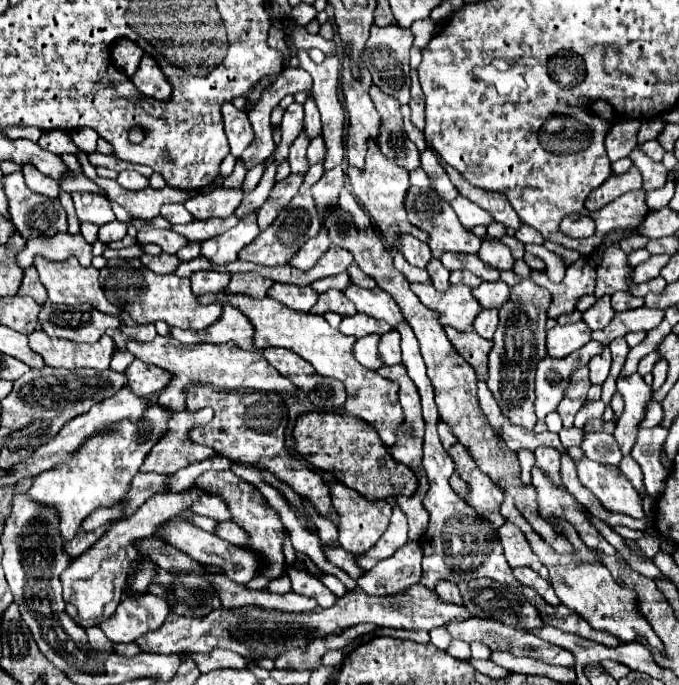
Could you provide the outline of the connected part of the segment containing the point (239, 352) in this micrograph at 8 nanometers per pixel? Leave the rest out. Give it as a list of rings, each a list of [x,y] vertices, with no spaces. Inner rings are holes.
[[[156,337],[152,343],[142,343],[142,345],[136,343],[136,341],[130,341],[128,351],[132,351],[132,355],[142,359],[144,363],[158,365],[158,367],[172,373],[170,385],[158,397],[158,403],[168,411],[180,412],[185,410],[186,403],[183,402],[183,391],[186,391],[190,385],[212,385],[216,389],[226,389],[226,391],[254,389],[254,391],[286,393],[286,395],[292,395],[292,397],[298,395],[296,385],[288,377],[280,375],[272,365],[268,365],[266,359],[258,351],[244,351],[244,349],[236,347],[234,343],[182,345],[176,339]]]

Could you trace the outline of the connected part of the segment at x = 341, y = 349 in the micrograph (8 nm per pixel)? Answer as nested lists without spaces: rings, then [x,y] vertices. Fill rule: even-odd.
[[[226,295],[226,303],[242,311],[254,327],[254,347],[266,349],[266,347],[284,347],[306,359],[318,375],[322,377],[334,377],[344,383],[346,387],[346,403],[344,411],[364,419],[372,427],[376,427],[376,433],[380,435],[382,443],[386,447],[394,445],[396,437],[394,431],[402,423],[402,407],[398,403],[398,385],[382,379],[376,371],[370,371],[362,367],[354,355],[352,355],[352,345],[356,339],[342,335],[338,329],[332,329],[328,321],[322,315],[308,315],[308,313],[298,313],[282,303],[266,297],[266,299],[252,299],[248,295]]]

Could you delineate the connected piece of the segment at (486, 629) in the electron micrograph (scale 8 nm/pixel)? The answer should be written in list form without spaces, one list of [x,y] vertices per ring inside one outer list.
[[[468,619],[464,623],[448,623],[448,633],[452,635],[452,639],[460,639],[460,641],[466,641],[466,643],[472,643],[472,641],[480,641],[484,645],[488,645],[492,651],[510,651],[512,655],[516,657],[532,657],[532,659],[540,659],[548,665],[562,665],[562,667],[576,667],[576,661],[572,659],[570,651],[564,651],[562,647],[556,647],[532,633],[526,633],[526,631],[520,631],[520,629],[514,629],[514,627],[506,627],[498,621],[482,621],[482,619]]]

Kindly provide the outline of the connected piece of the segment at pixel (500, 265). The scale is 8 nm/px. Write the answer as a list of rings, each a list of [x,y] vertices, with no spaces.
[[[492,239],[492,241],[482,241],[482,247],[478,251],[478,257],[486,263],[496,267],[498,271],[512,271],[512,253],[508,251],[506,245],[502,245],[500,241]]]

